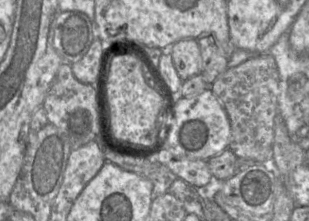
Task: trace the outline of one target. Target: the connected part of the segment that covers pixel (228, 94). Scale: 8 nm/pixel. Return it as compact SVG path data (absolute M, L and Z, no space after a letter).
M269 53L255 54L235 67L227 69L210 85L230 120L228 149L240 159L264 162L273 158L274 125L278 114L279 72Z

